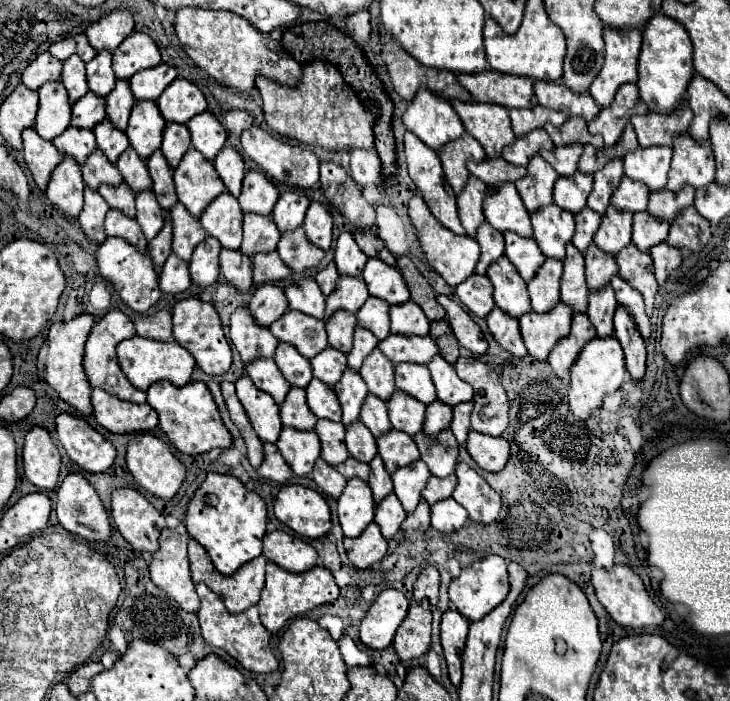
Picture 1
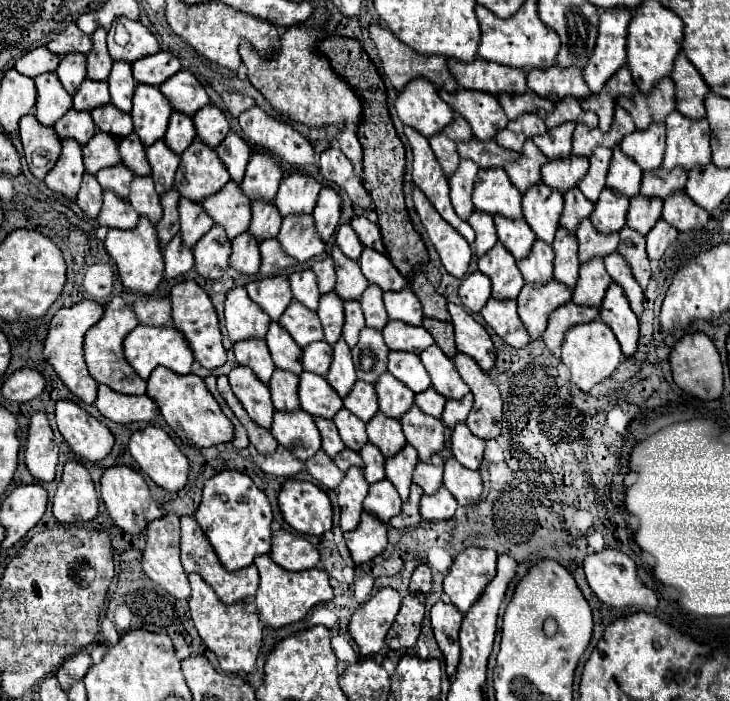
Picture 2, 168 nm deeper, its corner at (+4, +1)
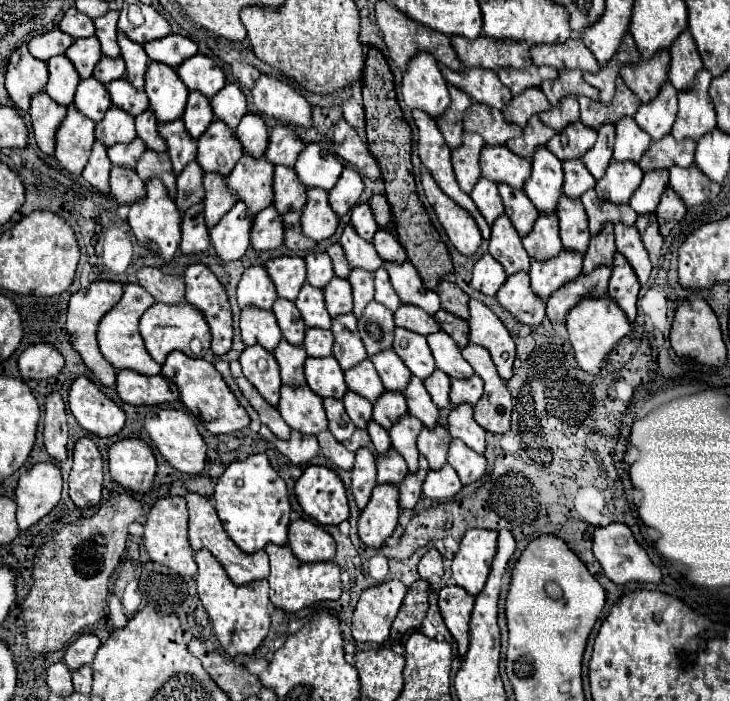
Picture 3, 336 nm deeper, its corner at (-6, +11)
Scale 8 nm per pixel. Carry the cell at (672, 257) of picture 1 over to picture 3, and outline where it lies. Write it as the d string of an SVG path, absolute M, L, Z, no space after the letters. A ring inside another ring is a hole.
M668 188L664 192L660 204L658 204L658 210L656 210L656 218L658 218L658 224L660 224L660 234L666 238L670 234L670 230L684 218L684 214L686 214L684 204Z

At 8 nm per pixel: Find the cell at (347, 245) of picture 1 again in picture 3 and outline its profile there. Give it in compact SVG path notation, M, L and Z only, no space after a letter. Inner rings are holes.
M362 202L358 204L354 210L352 210L352 220L350 224L354 226L354 230L366 240L366 242L372 242L376 230L378 230L378 224L374 222L374 216L370 212L370 206L368 202Z

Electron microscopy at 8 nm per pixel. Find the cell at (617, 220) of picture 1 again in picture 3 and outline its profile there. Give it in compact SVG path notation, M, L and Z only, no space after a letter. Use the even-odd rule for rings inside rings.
M612 160L606 176L596 182L596 194L600 200L612 204L628 204L642 182L642 176L644 174L638 164L618 164Z

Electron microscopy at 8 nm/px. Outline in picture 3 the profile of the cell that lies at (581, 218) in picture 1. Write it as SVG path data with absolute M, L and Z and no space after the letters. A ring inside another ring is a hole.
M570 160L564 162L564 194L572 200L578 200L584 192L592 190L596 186L596 180L586 172L582 160Z

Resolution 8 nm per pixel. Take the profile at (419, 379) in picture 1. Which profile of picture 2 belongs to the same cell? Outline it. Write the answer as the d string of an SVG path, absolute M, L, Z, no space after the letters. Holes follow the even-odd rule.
M392 350L388 358L388 372L396 376L400 382L404 382L416 394L424 392L430 386L428 372L424 370L424 364L418 354Z

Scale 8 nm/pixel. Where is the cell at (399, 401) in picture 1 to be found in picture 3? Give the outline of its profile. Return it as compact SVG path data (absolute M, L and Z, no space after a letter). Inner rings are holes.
M394 350L380 352L378 356L372 356L370 360L372 360L374 368L378 370L386 390L390 390L390 392L404 392L406 390L406 386L408 386L408 382L412 378L412 372L396 356Z

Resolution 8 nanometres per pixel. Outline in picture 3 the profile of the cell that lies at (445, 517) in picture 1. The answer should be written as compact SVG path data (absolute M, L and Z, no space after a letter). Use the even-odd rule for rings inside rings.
M446 464L444 468L440 470L430 470L424 484L422 484L422 494L426 498L432 498L432 500L452 500L462 488L462 482L456 474L456 470Z

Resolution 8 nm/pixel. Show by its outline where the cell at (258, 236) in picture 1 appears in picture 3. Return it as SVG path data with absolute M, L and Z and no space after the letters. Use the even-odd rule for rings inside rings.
M274 168L274 208L278 214L302 210L302 204L306 204L306 188L298 184L298 178L294 178L292 168Z

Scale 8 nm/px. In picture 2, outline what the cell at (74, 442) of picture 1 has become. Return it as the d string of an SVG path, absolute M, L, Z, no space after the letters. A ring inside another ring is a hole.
M72 400L56 402L56 424L72 452L84 460L98 462L106 458L114 446L114 436L108 426Z

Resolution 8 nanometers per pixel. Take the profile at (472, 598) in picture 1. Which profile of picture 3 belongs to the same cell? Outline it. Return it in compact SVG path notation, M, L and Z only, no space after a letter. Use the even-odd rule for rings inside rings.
M472 528L464 534L460 550L452 562L452 576L468 594L478 596L490 574L494 554L498 550L498 532Z

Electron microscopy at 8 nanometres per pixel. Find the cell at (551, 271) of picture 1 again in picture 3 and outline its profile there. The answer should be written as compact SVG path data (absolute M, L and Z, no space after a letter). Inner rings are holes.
M540 216L534 224L532 232L522 238L522 244L530 258L534 260L550 260L562 252L560 236L558 236L558 218L556 216Z

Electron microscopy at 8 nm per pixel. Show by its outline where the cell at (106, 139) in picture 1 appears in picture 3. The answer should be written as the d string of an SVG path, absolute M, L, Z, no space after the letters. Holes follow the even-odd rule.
M116 80L108 84L108 92L112 98L112 104L116 104L120 110L128 112L130 116L138 116L148 108L146 92L134 90L134 86L126 80Z

